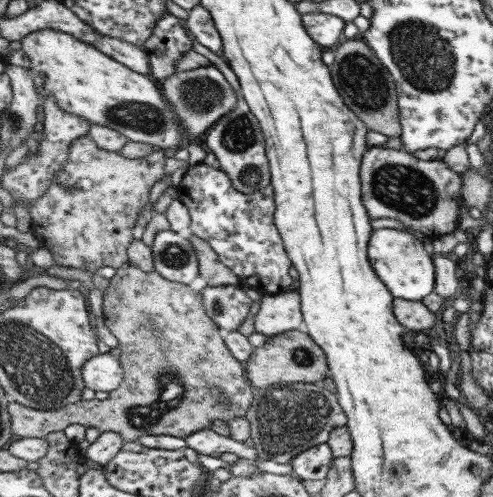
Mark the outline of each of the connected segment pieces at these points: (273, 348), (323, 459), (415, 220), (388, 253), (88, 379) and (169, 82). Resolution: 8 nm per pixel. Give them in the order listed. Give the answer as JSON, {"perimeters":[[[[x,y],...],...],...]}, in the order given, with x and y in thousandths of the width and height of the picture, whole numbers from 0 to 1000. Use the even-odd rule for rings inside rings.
{"perimeters":[[[[615,662],[582,666],[546,678],[535,692],[517,700],[511,718],[499,728],[501,757],[517,781],[546,781],[566,771],[647,771],[665,757],[665,730],[649,696]]],[[[651,891],[617,905],[588,932],[594,956],[611,968],[659,964],[675,926],[673,907],[663,891]]],[[[748,294],[734,310],[732,342],[726,352],[732,362],[732,406],[751,441],[797,439],[797,443],[809,443],[817,455],[854,467],[874,485],[927,461],[927,425],[935,412],[933,350],[915,344],[897,322],[858,324],[813,300]]],[[[767,459],[753,465],[742,513],[767,561],[785,577],[797,602],[854,606],[880,577],[876,515],[860,501],[856,487],[817,463]]],[[[207,710],[178,724],[170,736],[174,779],[197,789],[237,785],[252,769],[254,746],[243,720],[229,712]]],[[[434,131],[355,145],[337,159],[329,159],[325,169],[333,195],[345,205],[359,235],[367,239],[379,264],[377,276],[383,278],[387,290],[402,288],[408,274],[416,274],[448,239],[473,227],[487,209],[483,185],[467,161],[452,153],[452,143]]]]}

